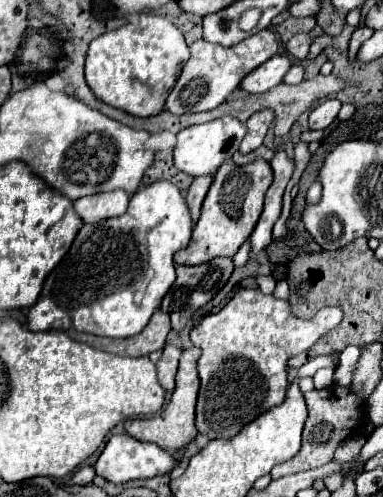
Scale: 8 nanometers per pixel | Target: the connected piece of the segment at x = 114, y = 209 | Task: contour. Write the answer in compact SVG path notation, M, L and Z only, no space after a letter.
M109 191L81 197L73 201L73 207L77 215L83 219L83 223L99 223L103 219L123 215L127 211L127 203L129 195L125 191Z

